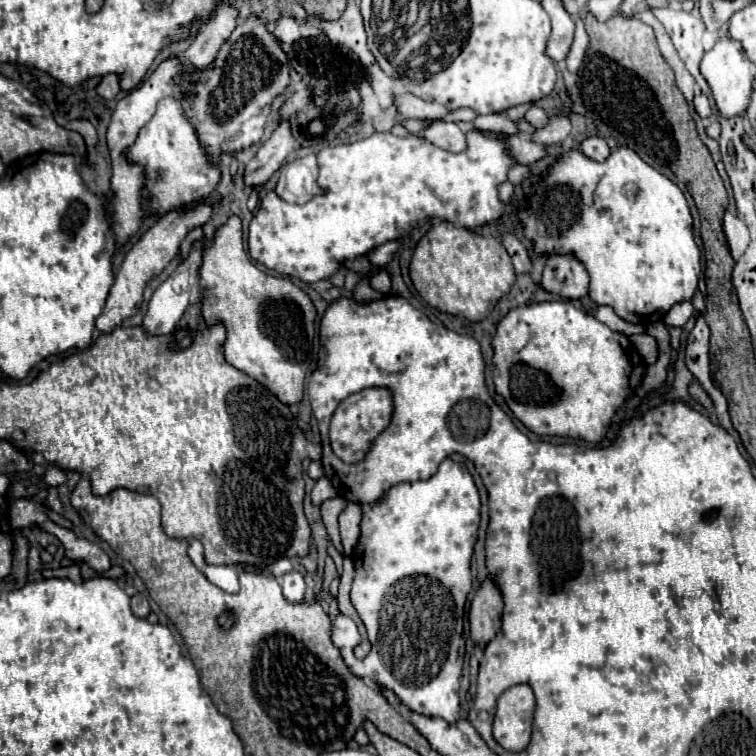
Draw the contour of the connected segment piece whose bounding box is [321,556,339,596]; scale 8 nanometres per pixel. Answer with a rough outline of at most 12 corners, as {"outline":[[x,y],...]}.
{"outline":[[327,556],[321,594],[327,596],[331,582],[339,577],[336,566]]}

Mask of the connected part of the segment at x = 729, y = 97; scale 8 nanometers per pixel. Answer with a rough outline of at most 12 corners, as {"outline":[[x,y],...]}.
{"outline":[[720,36],[704,54],[722,116],[738,116],[752,94],[752,62],[738,40]]}

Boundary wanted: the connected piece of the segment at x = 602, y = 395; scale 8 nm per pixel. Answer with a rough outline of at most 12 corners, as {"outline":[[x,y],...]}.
{"outline":[[572,302],[510,310],[492,376],[534,434],[600,442],[644,376]]}

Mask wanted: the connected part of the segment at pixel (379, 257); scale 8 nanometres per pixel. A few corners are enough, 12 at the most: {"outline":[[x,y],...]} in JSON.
{"outline":[[398,242],[374,248],[368,254],[374,266],[384,268],[392,260]]}

